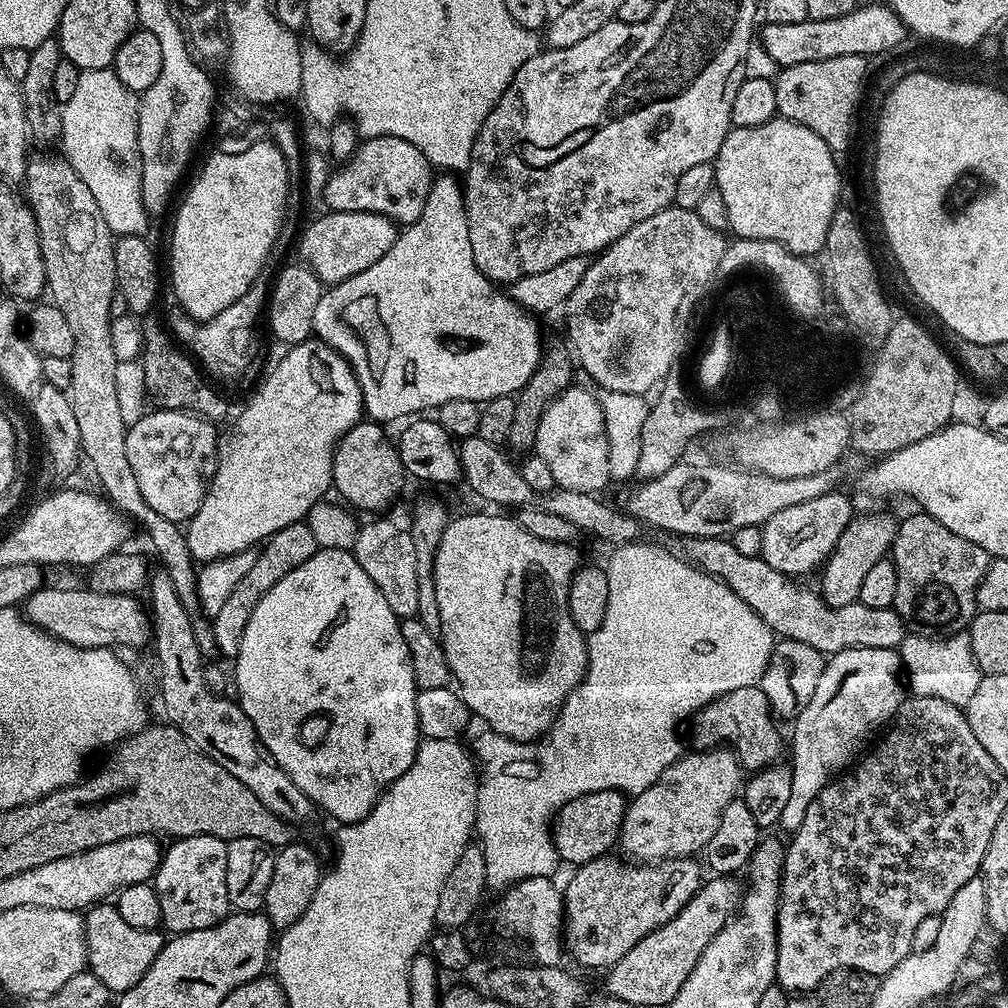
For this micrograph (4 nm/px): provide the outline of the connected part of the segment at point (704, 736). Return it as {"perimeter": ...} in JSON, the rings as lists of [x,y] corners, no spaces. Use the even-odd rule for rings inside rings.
{"perimeter":[[[758,686],[730,690],[699,708],[691,717],[692,745],[697,752],[727,746],[736,753],[741,769],[751,774],[772,767],[781,759],[778,723],[766,694]]]}

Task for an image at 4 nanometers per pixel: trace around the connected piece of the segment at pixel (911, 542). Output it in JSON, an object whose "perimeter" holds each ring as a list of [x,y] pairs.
{"perimeter":[[[923,510],[913,511],[913,516],[901,519],[896,526],[896,537],[890,549],[890,559],[898,570],[898,591],[894,593],[896,613],[904,620],[905,625],[914,627],[924,634],[939,634],[941,637],[953,636],[956,632],[965,631],[976,617],[976,591],[986,574],[990,557],[982,546],[946,530],[942,522]]]}

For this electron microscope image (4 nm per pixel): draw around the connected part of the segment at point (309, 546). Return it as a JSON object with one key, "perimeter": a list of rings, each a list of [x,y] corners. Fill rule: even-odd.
{"perimeter":[[[306,522],[291,524],[282,530],[278,530],[269,540],[263,541],[262,547],[254,558],[254,566],[250,566],[249,572],[234,586],[230,593],[230,599],[223,604],[222,610],[218,610],[216,616],[211,617],[210,623],[217,653],[222,657],[235,658],[242,646],[242,634],[246,634],[246,626],[250,622],[250,614],[254,614],[254,606],[262,602],[262,598],[275,584],[282,582],[290,570],[302,566],[306,558],[310,558],[318,550],[318,542],[314,539],[314,533]]]}

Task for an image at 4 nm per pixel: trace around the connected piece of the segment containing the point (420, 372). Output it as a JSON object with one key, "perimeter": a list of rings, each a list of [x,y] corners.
{"perimeter":[[[440,174],[435,177],[430,186],[430,194],[426,198],[426,207],[422,214],[418,214],[416,221],[407,225],[397,235],[394,246],[370,266],[370,270],[362,270],[362,274],[354,274],[354,278],[346,278],[346,282],[333,284],[327,290],[321,291],[318,310],[314,310],[314,322],[312,323],[313,333],[324,343],[335,348],[345,360],[352,366],[355,372],[362,398],[364,399],[364,412],[373,421],[385,422],[384,420],[400,420],[411,417],[413,414],[424,414],[429,410],[435,410],[442,406],[442,402],[450,402],[454,398],[466,398],[483,402],[493,400],[499,396],[515,397],[521,388],[534,374],[542,355],[542,343],[540,344],[540,328],[536,325],[537,317],[528,309],[523,308],[517,300],[503,287],[497,286],[493,281],[487,280],[478,270],[474,262],[474,250],[468,245],[468,223],[466,222],[466,210],[464,209],[464,189],[461,181],[452,174]]]}

